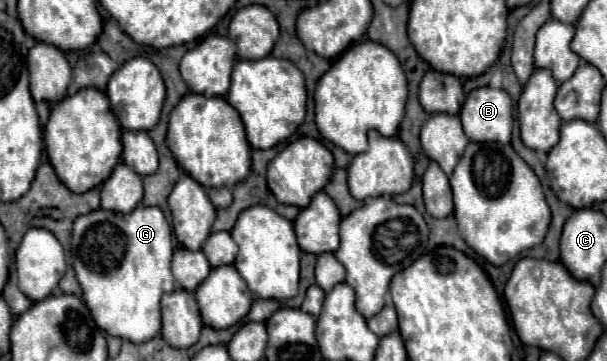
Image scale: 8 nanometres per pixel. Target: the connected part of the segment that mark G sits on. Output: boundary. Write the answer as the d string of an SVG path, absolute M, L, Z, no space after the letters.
M137 207L127 215L97 209L93 213L77 217L73 225L71 251L73 251L75 277L83 289L83 301L89 307L95 323L103 331L127 339L131 343L145 343L155 335L159 335L161 331L159 301L165 293L171 293L175 289L175 281L169 267L173 255L171 227L157 207Z

